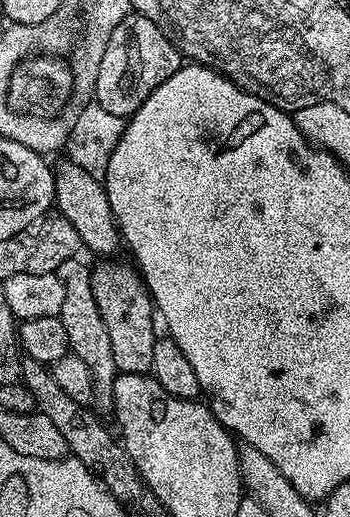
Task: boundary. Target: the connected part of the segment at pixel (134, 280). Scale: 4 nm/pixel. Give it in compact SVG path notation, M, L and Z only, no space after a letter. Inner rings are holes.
M103 259L99 266L91 269L93 283L93 299L97 299L97 311L101 311L101 319L105 319L105 331L109 331L109 344L113 346L113 363L119 373L150 374L153 363L153 347L157 340L155 321L157 325L157 310L155 302L151 300L151 293L147 289L143 278L139 276L138 268L134 264L118 265L115 259Z

